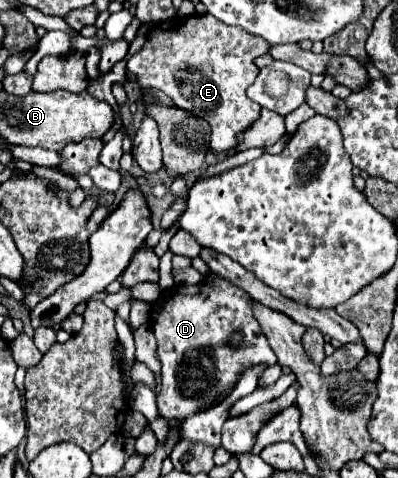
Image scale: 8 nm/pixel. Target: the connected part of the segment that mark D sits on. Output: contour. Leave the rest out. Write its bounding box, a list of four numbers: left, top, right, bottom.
[151,271,277,419]

